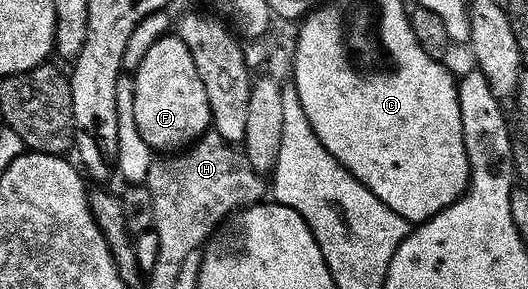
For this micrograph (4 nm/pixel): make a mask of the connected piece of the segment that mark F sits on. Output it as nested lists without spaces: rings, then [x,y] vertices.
[[[167,33],[146,51],[132,75],[135,134],[158,153],[174,153],[203,136],[211,126],[209,99],[189,48],[177,34]]]

